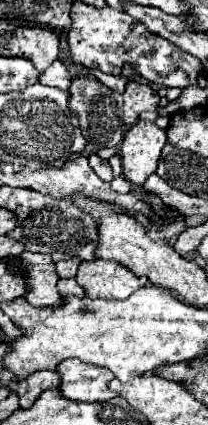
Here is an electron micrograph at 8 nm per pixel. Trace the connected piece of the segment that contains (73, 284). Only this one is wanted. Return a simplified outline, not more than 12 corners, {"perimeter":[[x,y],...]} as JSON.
{"perimeter":[[75,277],[61,279],[57,289],[63,297],[85,297]]}

